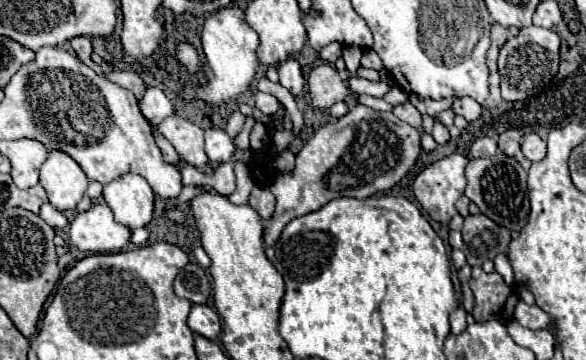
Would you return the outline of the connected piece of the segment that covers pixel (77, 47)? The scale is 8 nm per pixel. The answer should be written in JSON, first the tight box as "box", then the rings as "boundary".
{"box":[71,36,97,68],"boundary":[[[79,36],[79,38],[73,38],[71,40],[71,48],[75,50],[77,58],[87,64],[89,68],[97,68],[97,64],[91,60],[91,54],[93,54],[93,48],[91,48],[91,40],[87,36]]]}

